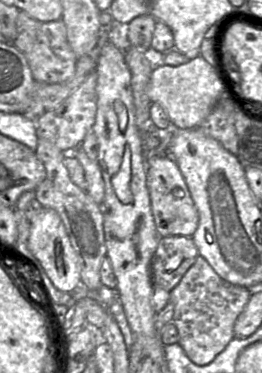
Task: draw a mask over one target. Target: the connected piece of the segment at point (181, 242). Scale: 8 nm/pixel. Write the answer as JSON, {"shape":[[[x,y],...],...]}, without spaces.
{"shape":[[[160,237],[151,259],[151,279],[154,287],[170,292],[192,266],[198,250],[192,237]]]}

